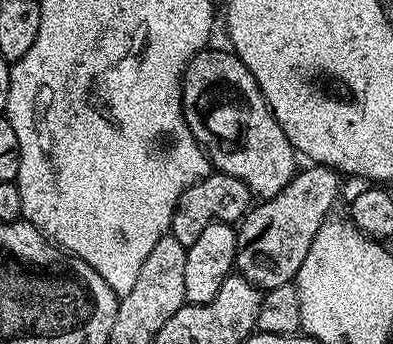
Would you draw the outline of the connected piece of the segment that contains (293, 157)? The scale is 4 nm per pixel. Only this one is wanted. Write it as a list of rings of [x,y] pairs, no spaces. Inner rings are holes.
[[[225,50],[198,51],[190,58],[186,72],[182,74],[182,116],[192,137],[209,157],[211,168],[215,172],[244,181],[251,196],[259,200],[274,198],[295,177],[300,167],[300,159],[262,96],[260,85],[256,85],[256,77],[252,77],[244,61],[240,61],[240,57],[233,50]]]

